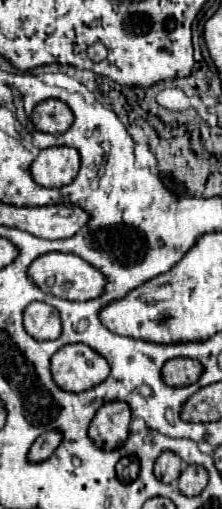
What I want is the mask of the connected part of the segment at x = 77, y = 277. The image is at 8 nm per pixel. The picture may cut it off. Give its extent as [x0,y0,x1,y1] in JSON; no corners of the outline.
[29,252,107,300]

